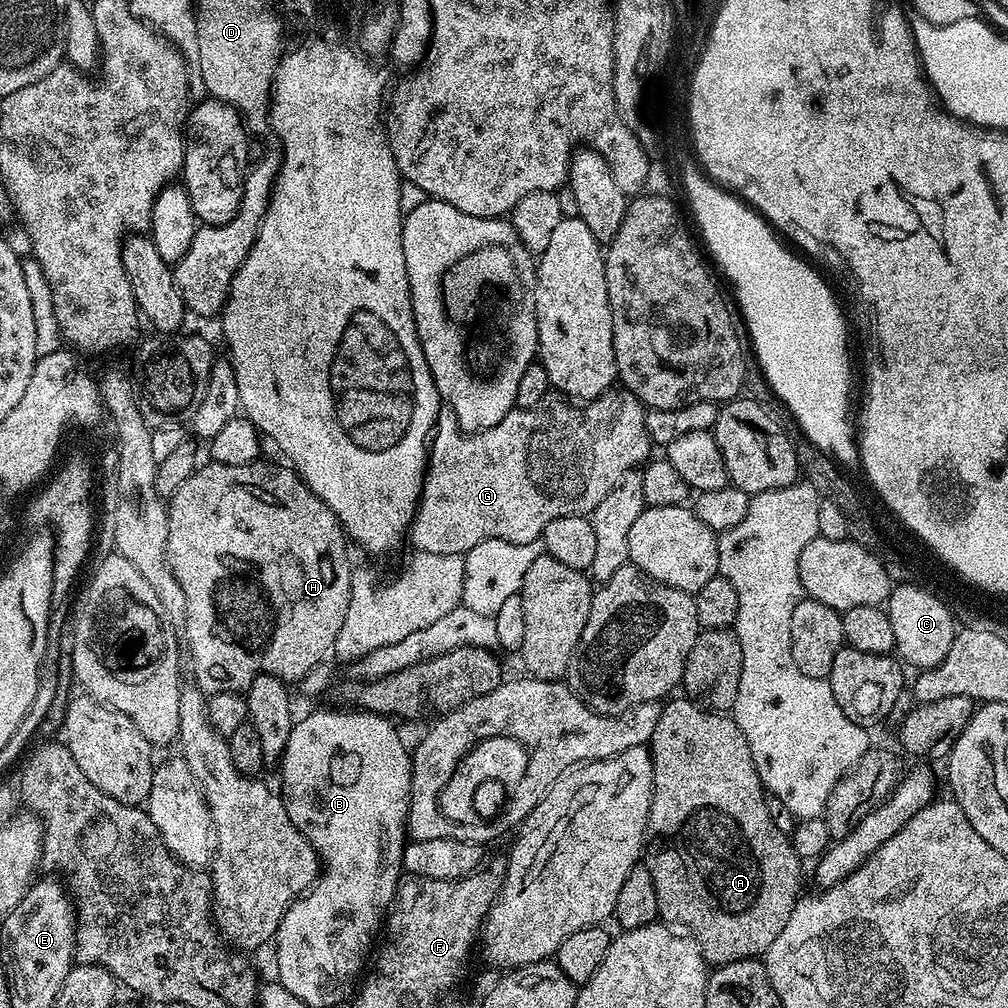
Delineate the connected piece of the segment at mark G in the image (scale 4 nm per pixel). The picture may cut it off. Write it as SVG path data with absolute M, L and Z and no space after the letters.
M616 391L603 392L598 399L585 403L583 406L577 406L564 398L556 398L560 400L549 399L543 404L535 404L532 408L515 407L510 414L506 414L506 418L502 418L502 422L498 422L498 426L490 426L486 430L471 434L460 429L454 410L450 410L447 406L441 407L436 419L436 427L430 437L428 467L424 474L424 487L420 489L420 503L416 505L416 516L412 520L410 529L410 541L412 540L413 544L411 547L417 552L425 551L428 554L452 554L463 557L475 544L486 539L505 539L506 542L526 544L532 540L541 539L546 526L550 522L554 522L554 518L588 516L592 513L598 506L598 502L602 502L602 498L606 498L606 494L610 494L612 487L627 472L639 469L649 459L650 453L648 451L653 451L654 448L646 430L646 418L644 417L646 409L644 405L633 392Z

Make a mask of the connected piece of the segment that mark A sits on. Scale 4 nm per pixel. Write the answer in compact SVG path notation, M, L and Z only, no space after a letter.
M691 698L683 699L669 699L661 707L658 726L654 726L654 734L650 741L652 801L650 802L648 831L642 860L650 870L650 878L654 878L654 891L658 893L659 919L691 936L702 950L705 964L709 966L760 958L768 951L770 942L774 942L774 938L778 938L778 934L782 934L782 930L786 927L786 921L790 918L790 913L794 911L796 901L802 895L802 889L800 889L802 861L800 855L794 850L790 836L783 833L782 830L778 830L773 818L770 818L770 813L766 808L766 789L754 766L754 758L750 754L750 742L746 742L746 734L742 734L742 730L736 725L731 715L720 710L709 710Z

